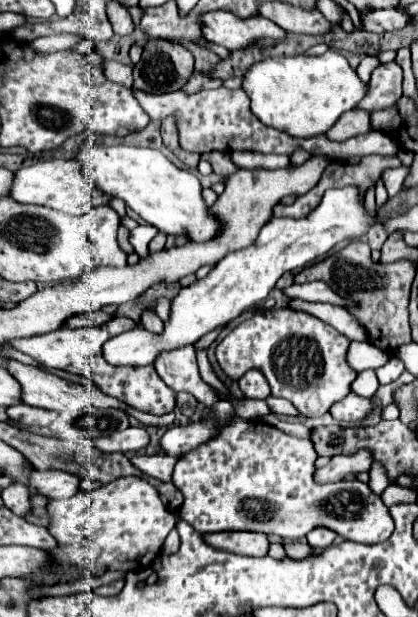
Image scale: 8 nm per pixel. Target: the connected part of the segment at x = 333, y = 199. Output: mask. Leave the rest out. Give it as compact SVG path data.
M354 186L326 190L322 202L306 218L272 218L260 230L260 236L252 246L228 252L206 278L180 288L176 298L172 298L170 318L164 322L160 334L146 330L142 322L138 322L134 328L112 336L104 344L104 360L112 366L148 366L156 362L160 352L196 344L204 334L226 326L244 310L262 304L284 272L306 268L310 262L328 254L330 248L344 238L358 238L368 232L370 224L376 220L378 218L366 214L364 200Z

